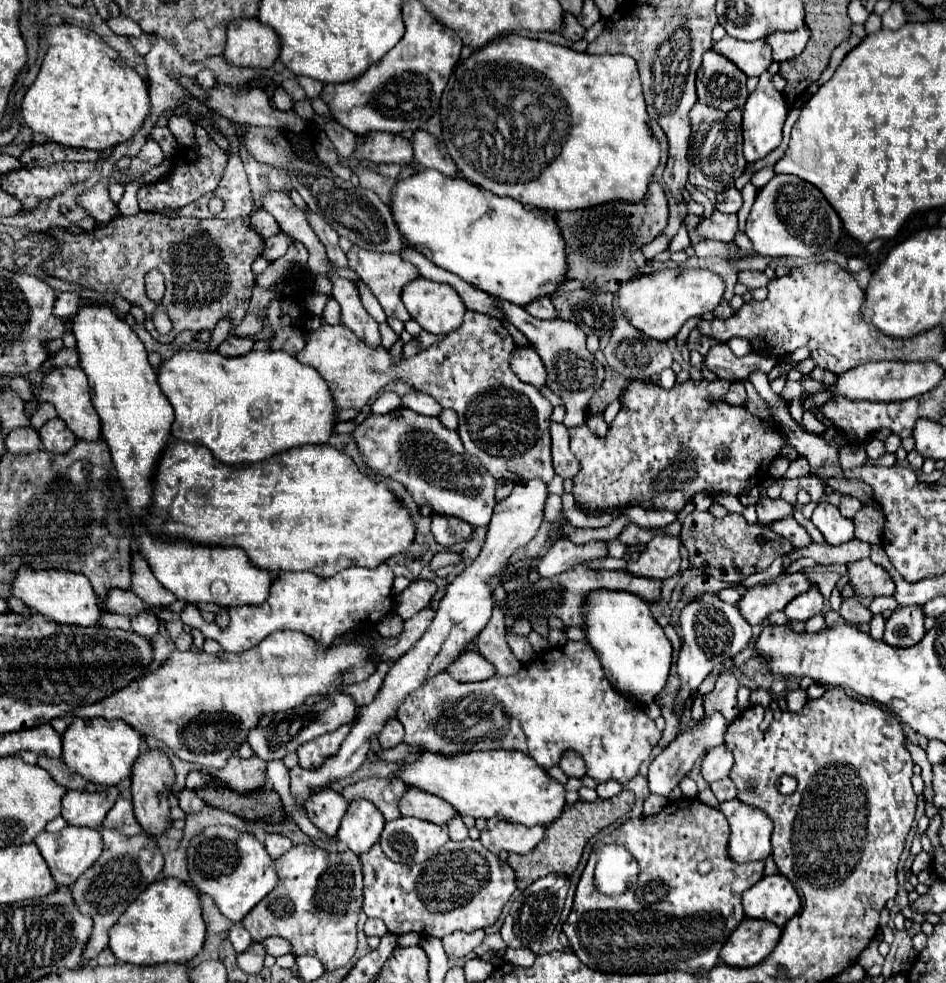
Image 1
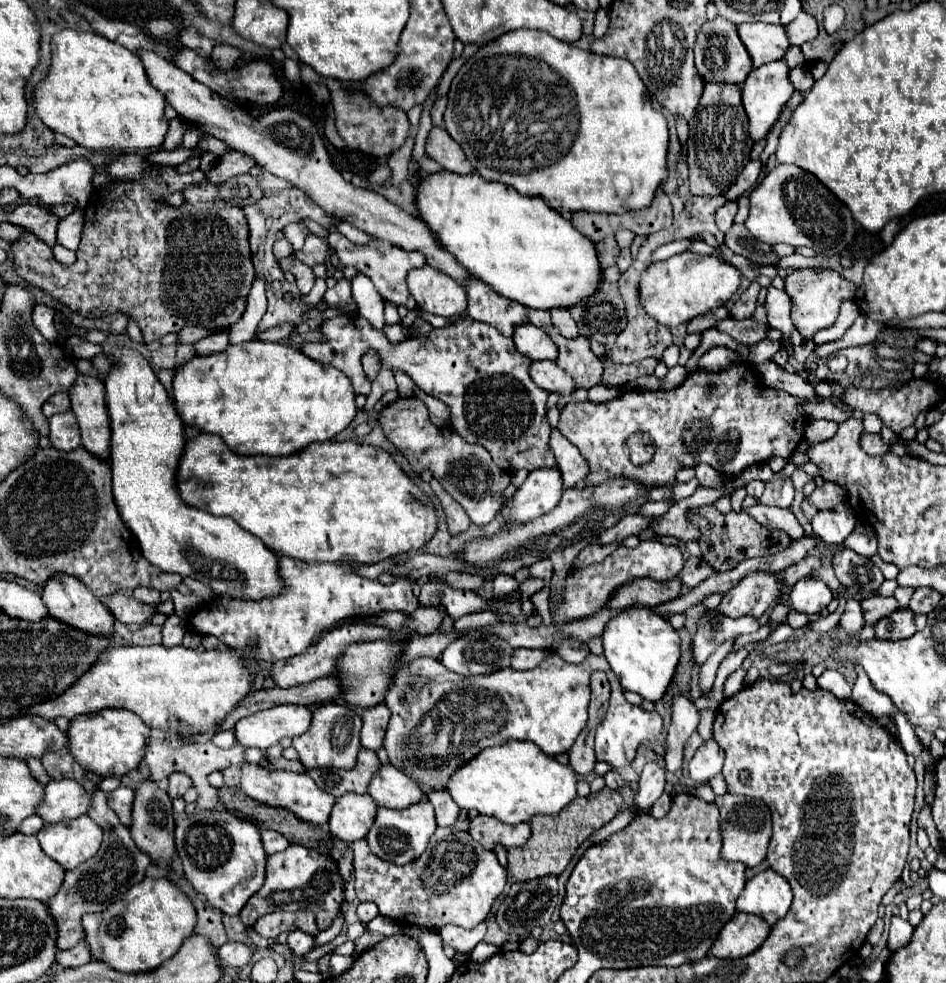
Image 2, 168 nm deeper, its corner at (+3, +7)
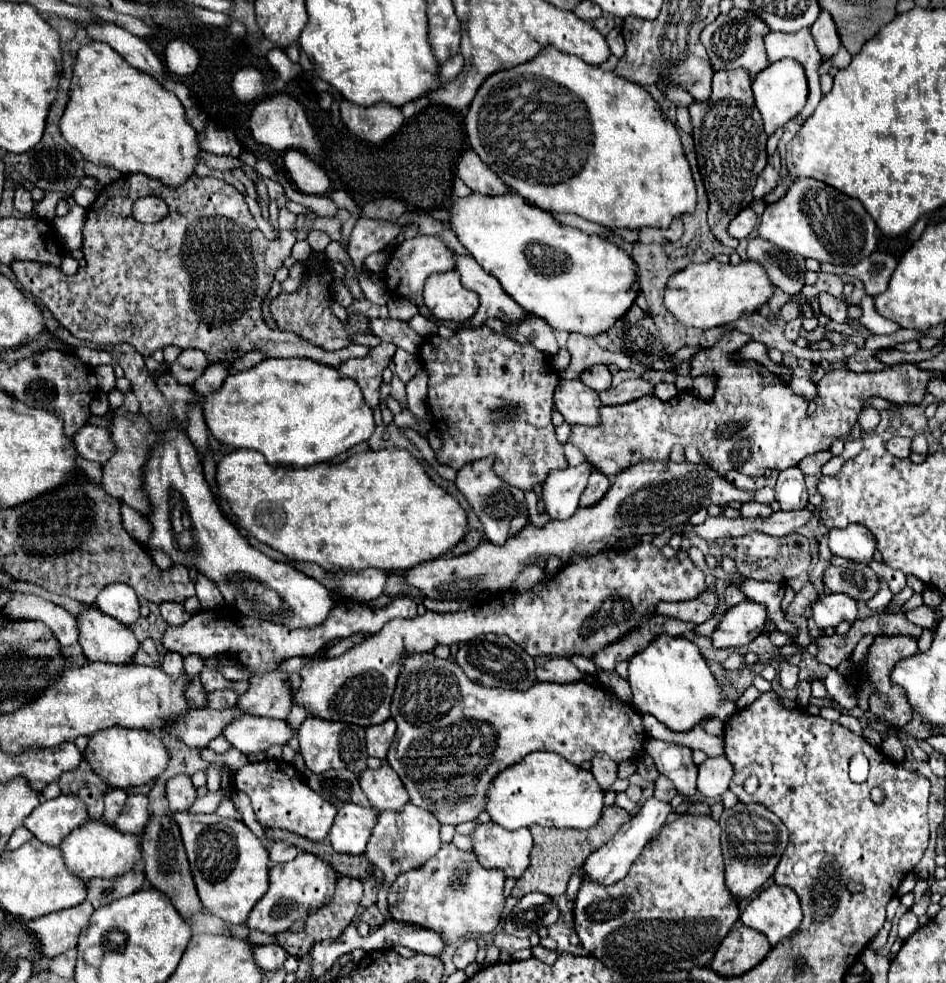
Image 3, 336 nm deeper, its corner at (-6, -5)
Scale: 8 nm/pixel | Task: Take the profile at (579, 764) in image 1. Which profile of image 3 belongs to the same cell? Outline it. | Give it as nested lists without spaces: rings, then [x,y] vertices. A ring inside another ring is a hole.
[[[597,753],[593,757],[593,767],[591,767],[591,773],[595,775],[595,779],[599,781],[599,785],[609,791],[611,785],[615,783],[617,779],[617,763],[609,757],[609,755],[603,755],[603,753]]]

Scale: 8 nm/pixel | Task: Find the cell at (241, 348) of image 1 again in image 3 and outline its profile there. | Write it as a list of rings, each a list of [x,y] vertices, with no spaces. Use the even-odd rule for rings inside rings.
[[[185,349],[181,355],[167,367],[167,373],[181,385],[191,385],[207,369],[207,355],[203,351]]]

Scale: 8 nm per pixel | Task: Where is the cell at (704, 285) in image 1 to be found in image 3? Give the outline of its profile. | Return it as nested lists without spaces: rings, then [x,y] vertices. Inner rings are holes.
[[[715,259],[707,263],[687,265],[667,281],[665,307],[685,325],[695,329],[711,329],[731,325],[733,321],[755,313],[769,301],[775,287],[765,271],[755,261],[741,261],[739,265],[723,265]]]

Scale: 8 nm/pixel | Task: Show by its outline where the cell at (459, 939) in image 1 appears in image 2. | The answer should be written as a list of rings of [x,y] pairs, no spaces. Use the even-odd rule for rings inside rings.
[[[480,923],[470,931],[466,931],[462,927],[456,927],[456,925],[446,925],[446,927],[440,929],[440,935],[442,935],[442,941],[446,945],[454,947],[460,953],[470,953],[484,939],[486,923]]]

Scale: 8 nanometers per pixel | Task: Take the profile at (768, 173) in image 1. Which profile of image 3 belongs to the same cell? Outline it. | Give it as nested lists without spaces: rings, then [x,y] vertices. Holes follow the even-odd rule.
[[[803,29],[797,33],[769,33],[765,37],[765,49],[769,55],[769,63],[775,63],[783,57],[791,57],[803,65],[809,81],[809,99],[799,115],[807,119],[817,109],[817,103],[823,97],[819,87],[819,65],[823,57],[815,47],[815,39],[811,39],[811,31]]]

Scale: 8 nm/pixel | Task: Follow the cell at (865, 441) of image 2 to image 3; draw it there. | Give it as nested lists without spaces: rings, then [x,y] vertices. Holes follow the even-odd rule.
[[[893,437],[887,441],[887,451],[899,459],[905,459],[911,455],[911,439],[907,437]]]

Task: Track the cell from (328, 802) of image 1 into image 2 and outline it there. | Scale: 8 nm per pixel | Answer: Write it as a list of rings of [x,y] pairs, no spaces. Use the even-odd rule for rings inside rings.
[[[254,763],[242,765],[240,787],[252,799],[266,803],[266,805],[272,805],[272,807],[284,807],[284,809],[292,811],[294,815],[298,815],[302,821],[318,825],[318,827],[328,825],[330,811],[336,803],[336,799],[332,795],[326,795],[326,791],[322,791],[308,775],[296,775],[296,773],[288,773],[288,771],[270,771],[266,767],[254,765]]]

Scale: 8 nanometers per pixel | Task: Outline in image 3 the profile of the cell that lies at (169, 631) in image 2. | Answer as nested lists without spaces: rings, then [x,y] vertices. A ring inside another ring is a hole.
[[[165,653],[161,667],[163,667],[163,671],[167,671],[167,675],[171,675],[171,679],[179,679],[185,675],[183,659],[179,653]]]

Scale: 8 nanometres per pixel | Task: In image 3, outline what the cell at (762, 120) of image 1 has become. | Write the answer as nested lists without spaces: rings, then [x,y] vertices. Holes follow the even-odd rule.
[[[781,59],[779,63],[769,63],[759,75],[755,75],[753,93],[755,93],[755,105],[765,123],[765,133],[771,135],[777,127],[783,127],[805,107],[809,91],[807,91],[807,79],[803,75],[803,67],[799,67],[795,59]]]

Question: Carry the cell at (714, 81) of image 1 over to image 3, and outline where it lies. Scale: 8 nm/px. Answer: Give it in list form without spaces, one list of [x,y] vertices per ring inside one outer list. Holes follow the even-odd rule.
[[[733,7],[729,13],[719,15],[711,25],[703,29],[701,41],[709,53],[713,71],[743,67],[751,75],[757,75],[769,63],[763,47],[763,39],[767,33],[769,33],[769,27],[763,23],[763,19],[759,19],[757,15],[747,15],[747,11],[739,11],[737,7]]]

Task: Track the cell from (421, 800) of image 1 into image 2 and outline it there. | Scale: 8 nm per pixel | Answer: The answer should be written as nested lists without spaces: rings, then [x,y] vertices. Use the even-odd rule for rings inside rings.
[[[382,765],[380,773],[372,779],[368,793],[378,807],[388,809],[404,809],[426,799],[418,783],[392,765]]]

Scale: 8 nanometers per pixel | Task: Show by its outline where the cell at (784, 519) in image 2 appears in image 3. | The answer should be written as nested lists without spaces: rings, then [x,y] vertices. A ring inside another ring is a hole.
[[[751,501],[751,503],[743,503],[739,511],[741,511],[743,517],[769,517],[769,515],[773,513],[771,507],[763,505],[763,503],[755,503],[755,501]]]

